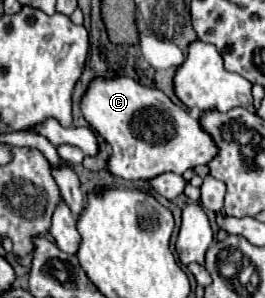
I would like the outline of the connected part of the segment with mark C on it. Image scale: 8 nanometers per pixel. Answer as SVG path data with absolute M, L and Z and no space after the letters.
M129 77L91 81L81 101L81 113L91 129L97 131L113 149L113 155L109 159L109 171L127 181L147 181L167 171L183 175L187 169L205 165L213 157L217 157L217 145L213 145L213 137L209 137L209 133L201 129L199 119L193 119L185 109L177 107L163 91L143 87Z

